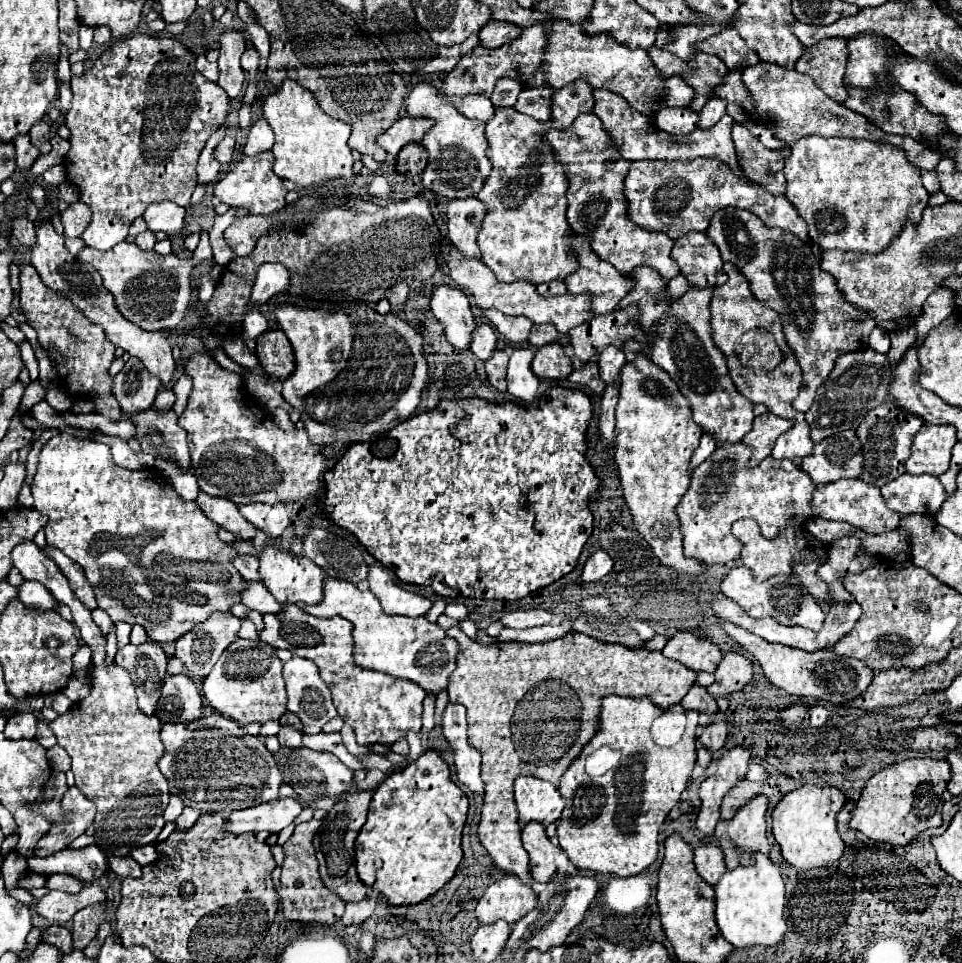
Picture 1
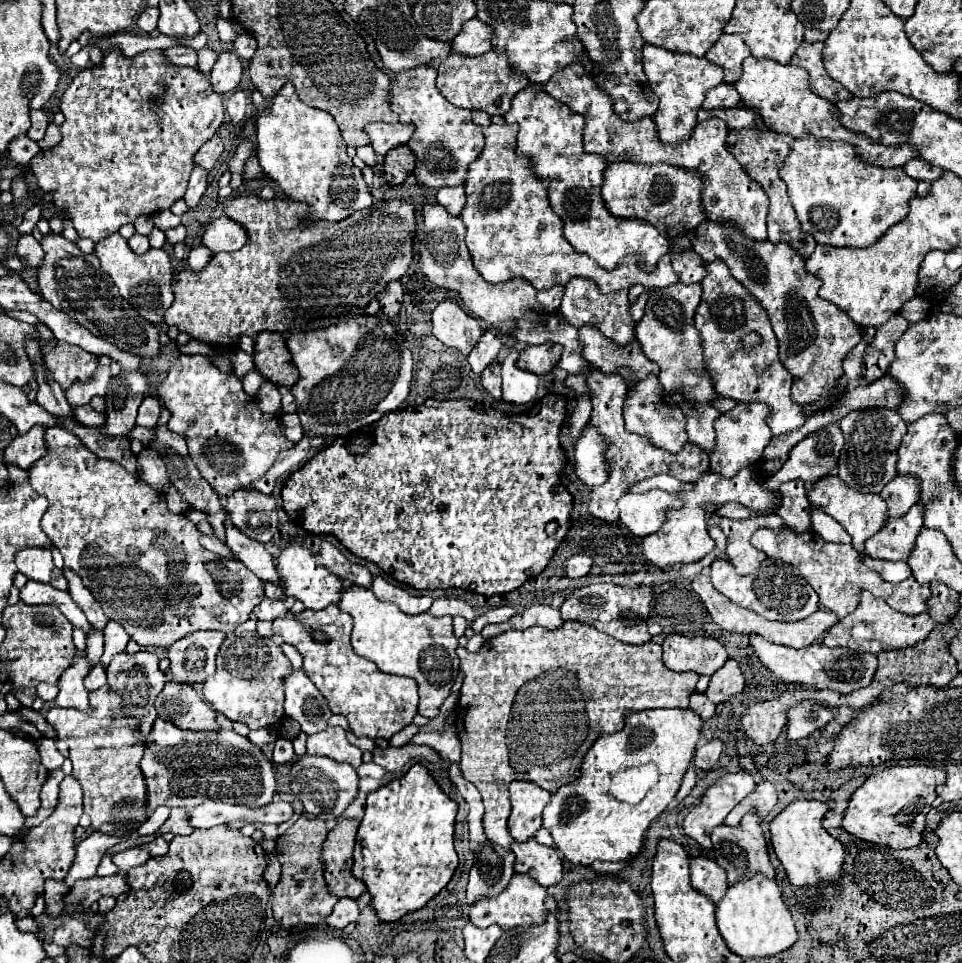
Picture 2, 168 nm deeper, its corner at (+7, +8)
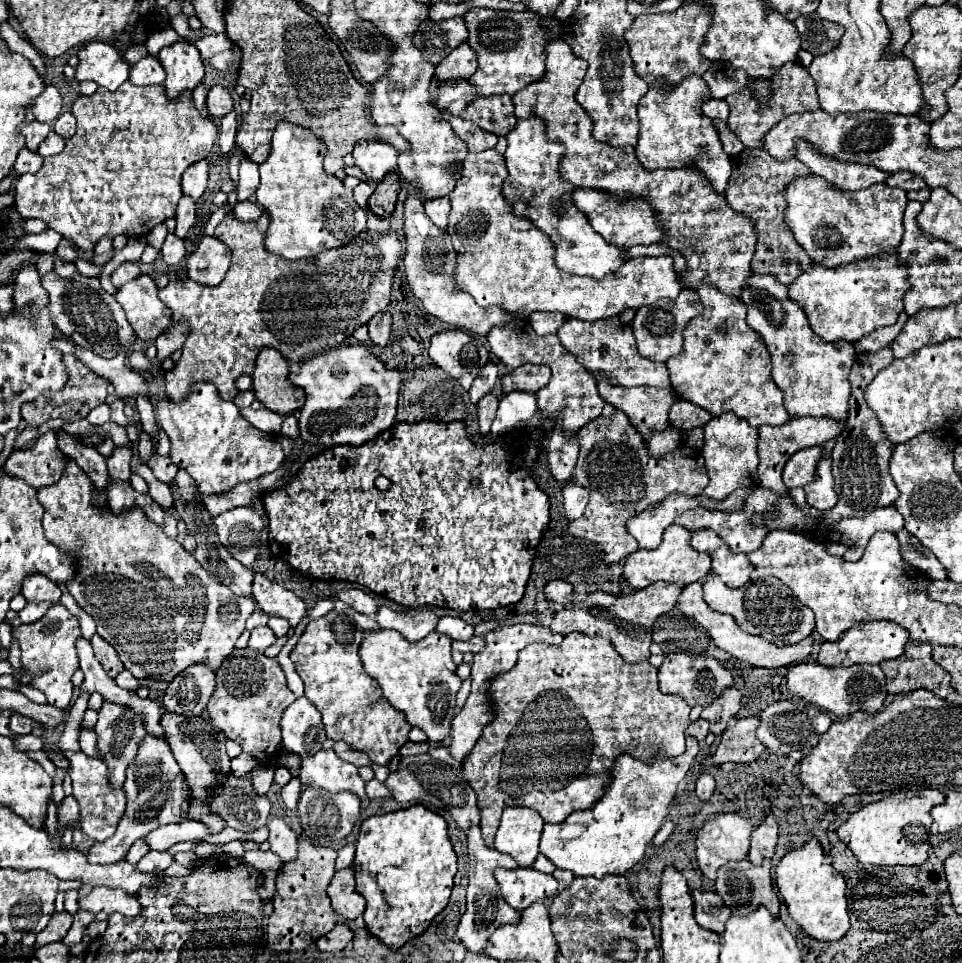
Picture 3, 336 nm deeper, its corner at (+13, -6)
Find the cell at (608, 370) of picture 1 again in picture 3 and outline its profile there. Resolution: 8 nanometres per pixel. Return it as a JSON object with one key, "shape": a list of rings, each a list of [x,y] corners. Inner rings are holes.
{"shape":[[[612,410],[610,416],[598,416],[578,432],[580,456],[574,468],[574,480],[590,490],[590,502],[580,520],[568,524],[570,536],[594,542],[606,554],[606,564],[618,564],[622,558],[638,550],[636,540],[628,534],[626,522],[644,512],[644,508],[662,504],[672,492],[700,496],[708,486],[708,472],[702,452],[680,446],[660,458],[648,454],[642,434],[630,424],[624,412]]]}

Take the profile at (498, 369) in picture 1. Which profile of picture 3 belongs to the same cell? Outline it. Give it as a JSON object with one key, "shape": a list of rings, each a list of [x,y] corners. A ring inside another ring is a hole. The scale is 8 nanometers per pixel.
{"shape":[[[486,394],[478,402],[478,422],[480,422],[480,434],[482,436],[486,436],[490,432],[490,424],[496,416],[496,408],[498,408],[498,400],[494,394]]]}

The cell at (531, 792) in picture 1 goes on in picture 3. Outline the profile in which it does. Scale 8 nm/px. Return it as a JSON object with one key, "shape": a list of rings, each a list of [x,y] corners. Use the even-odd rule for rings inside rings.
{"shape":[[[506,808],[496,832],[494,848],[502,854],[510,854],[520,868],[528,868],[538,856],[542,826],[544,820],[538,812],[528,808]]]}

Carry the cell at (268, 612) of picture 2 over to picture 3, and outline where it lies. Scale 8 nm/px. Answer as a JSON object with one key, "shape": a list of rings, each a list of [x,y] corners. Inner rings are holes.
{"shape":[[[258,626],[252,630],[250,634],[250,640],[248,640],[248,648],[250,650],[256,650],[256,652],[264,652],[268,646],[272,646],[276,640],[274,632],[266,626]]]}

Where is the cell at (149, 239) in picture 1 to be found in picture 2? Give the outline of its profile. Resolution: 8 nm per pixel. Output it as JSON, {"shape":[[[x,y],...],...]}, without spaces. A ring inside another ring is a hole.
{"shape":[[[138,232],[128,240],[128,244],[130,244],[130,248],[132,248],[136,254],[144,254],[144,252],[150,248],[148,236],[142,236],[142,234],[138,234]]]}

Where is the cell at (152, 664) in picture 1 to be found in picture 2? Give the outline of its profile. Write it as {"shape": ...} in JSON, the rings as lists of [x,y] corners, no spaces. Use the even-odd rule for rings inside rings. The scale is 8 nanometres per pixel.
{"shape":[[[126,650],[116,654],[110,662],[110,666],[106,668],[108,674],[108,686],[116,692],[120,692],[122,702],[124,702],[124,714],[138,718],[138,726],[142,730],[142,734],[146,736],[154,724],[154,720],[158,718],[156,710],[154,710],[154,700],[160,694],[160,690],[166,684],[166,674],[160,670],[160,660],[154,652],[146,652],[140,650],[136,654],[128,654]]]}

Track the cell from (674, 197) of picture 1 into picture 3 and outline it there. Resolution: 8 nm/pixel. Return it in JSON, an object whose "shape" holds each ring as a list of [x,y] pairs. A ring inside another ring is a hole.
{"shape":[[[576,188],[572,190],[572,202],[588,218],[590,226],[612,246],[630,248],[636,244],[656,244],[664,236],[664,232],[656,226],[656,216],[650,208],[650,202],[646,200],[634,200],[634,198],[612,200],[606,196],[606,192]]]}

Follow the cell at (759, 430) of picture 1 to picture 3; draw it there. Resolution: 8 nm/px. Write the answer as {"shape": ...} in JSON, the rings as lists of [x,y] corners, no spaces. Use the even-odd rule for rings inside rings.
{"shape":[[[722,414],[722,416],[714,416],[706,426],[704,426],[704,460],[706,460],[706,468],[710,474],[710,484],[704,488],[704,496],[712,498],[712,500],[724,500],[726,496],[730,496],[736,488],[754,488],[758,486],[758,454],[756,454],[756,446],[758,446],[758,430],[752,428],[746,420],[738,418],[736,414]]]}

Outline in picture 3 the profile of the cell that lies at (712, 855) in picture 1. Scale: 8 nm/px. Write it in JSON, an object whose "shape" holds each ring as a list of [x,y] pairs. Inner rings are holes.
{"shape":[[[694,890],[692,898],[694,898],[694,916],[696,916],[696,922],[702,928],[712,930],[716,934],[724,932],[724,924],[730,918],[730,908],[720,900],[720,896],[716,892]]]}

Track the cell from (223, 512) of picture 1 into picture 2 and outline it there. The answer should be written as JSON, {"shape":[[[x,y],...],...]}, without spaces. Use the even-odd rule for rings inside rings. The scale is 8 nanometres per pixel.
{"shape":[[[226,516],[226,544],[238,554],[238,560],[246,564],[248,570],[252,570],[260,580],[270,580],[280,584],[280,578],[276,574],[272,554],[264,550],[260,542],[254,542],[246,534],[242,534]]]}

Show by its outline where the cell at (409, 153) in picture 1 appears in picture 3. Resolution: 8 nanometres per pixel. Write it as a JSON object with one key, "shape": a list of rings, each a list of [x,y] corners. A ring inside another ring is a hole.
{"shape":[[[390,172],[388,176],[384,176],[384,180],[378,184],[378,188],[374,190],[374,194],[368,200],[368,210],[374,212],[380,218],[390,218],[396,206],[396,198],[400,192],[400,182],[398,182],[398,174]]]}

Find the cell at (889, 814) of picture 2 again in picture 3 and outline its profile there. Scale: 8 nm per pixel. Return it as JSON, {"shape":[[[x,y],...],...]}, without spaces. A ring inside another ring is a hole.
{"shape":[[[940,790],[896,792],[880,802],[862,806],[862,810],[850,814],[846,824],[838,828],[838,836],[862,864],[920,866],[928,860],[932,826],[930,810],[936,804],[944,804],[944,800],[946,798]]]}

